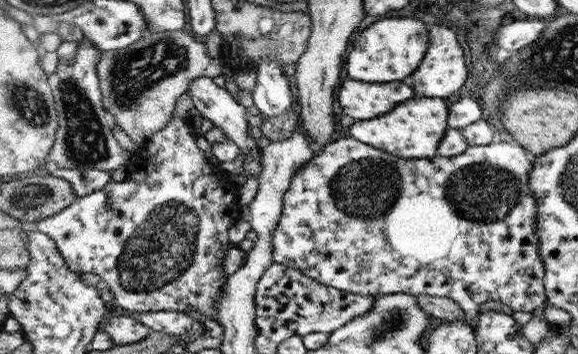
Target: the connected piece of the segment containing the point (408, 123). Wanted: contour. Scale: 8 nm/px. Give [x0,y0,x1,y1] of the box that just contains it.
[345,97,447,159]

